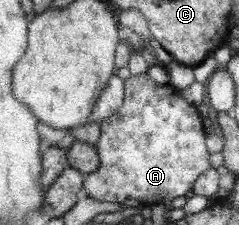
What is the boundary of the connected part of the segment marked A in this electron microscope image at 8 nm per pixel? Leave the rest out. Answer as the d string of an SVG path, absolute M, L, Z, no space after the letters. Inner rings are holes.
M147 72L130 75L124 84L126 92L122 106L114 115L100 123L101 136L95 148L101 164L96 172L85 176L84 189L89 198L101 203L122 203L132 199L138 200L141 206L151 206L184 197L192 191L200 174L210 168L205 124L202 124L198 110L194 108L194 104L188 104L181 90L153 81Z

